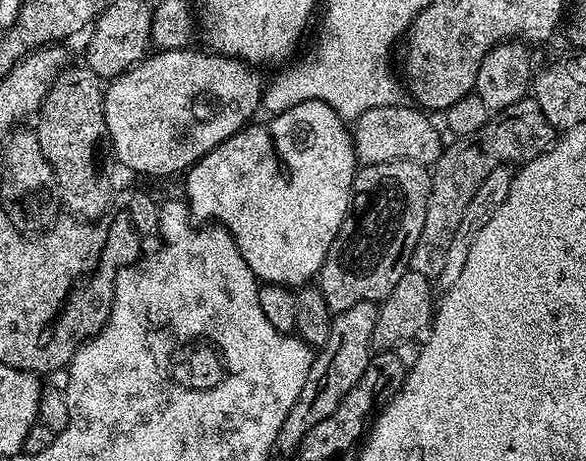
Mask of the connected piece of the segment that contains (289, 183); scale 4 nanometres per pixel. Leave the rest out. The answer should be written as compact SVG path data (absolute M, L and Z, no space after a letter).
M308 101L299 103L287 111L270 116L269 121L258 120L256 123L246 124L235 135L231 135L219 147L215 147L207 155L200 157L195 164L184 174L185 194L184 200L189 206L189 216L197 223L216 223L229 230L229 234L235 239L243 259L247 259L247 267L257 277L258 282L270 285L287 285L290 287L304 287L320 274L323 263L327 259L327 251L331 243L337 237L341 224L349 214L349 206L353 196L353 176L357 174L359 162L357 152L353 150L353 135L346 118L339 116L331 106L322 101Z

